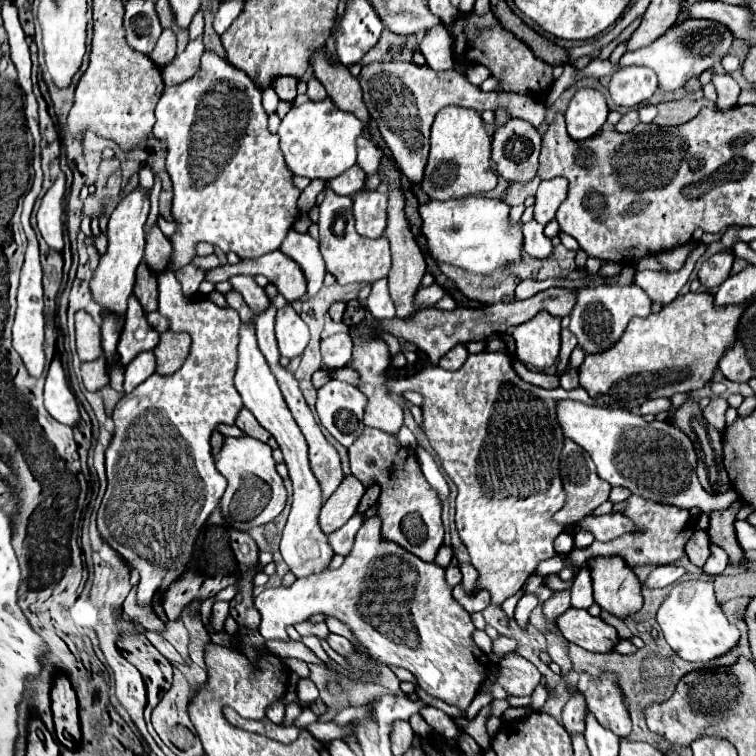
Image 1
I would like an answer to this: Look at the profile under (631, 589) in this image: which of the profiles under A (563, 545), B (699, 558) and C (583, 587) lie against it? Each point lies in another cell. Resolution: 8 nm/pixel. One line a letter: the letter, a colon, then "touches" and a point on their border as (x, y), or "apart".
A: apart
B: apart
C: touches (591, 582)

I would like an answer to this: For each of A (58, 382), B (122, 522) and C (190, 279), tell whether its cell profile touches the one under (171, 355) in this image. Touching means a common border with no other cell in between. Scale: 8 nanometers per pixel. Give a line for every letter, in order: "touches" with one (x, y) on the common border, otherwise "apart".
A: apart
B: touches (185, 358)
C: apart

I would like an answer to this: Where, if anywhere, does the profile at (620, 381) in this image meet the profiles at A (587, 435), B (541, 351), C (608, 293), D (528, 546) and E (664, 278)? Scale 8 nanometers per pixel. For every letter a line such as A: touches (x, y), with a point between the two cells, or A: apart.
A: touches (617, 406)
B: apart
C: touches (621, 334)
D: touches (585, 391)
E: touches (671, 300)

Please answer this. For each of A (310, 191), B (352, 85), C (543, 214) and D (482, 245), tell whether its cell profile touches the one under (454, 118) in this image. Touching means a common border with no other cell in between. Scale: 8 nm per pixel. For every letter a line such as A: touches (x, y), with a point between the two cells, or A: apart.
A: apart
B: apart
C: apart
D: touches (456, 198)

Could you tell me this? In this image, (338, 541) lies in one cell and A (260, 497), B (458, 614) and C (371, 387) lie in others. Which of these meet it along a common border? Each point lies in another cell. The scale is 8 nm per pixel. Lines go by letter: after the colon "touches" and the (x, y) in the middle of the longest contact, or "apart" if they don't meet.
A: apart
B: touches (354, 538)
C: apart

